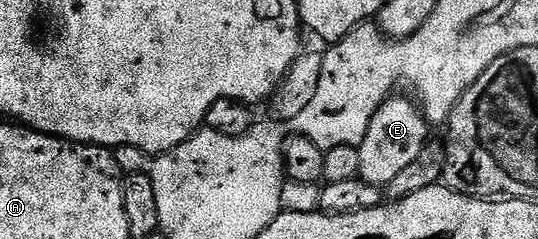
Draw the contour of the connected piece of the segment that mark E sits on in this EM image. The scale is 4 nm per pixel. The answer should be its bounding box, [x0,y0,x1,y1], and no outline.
[359,97,430,189]

